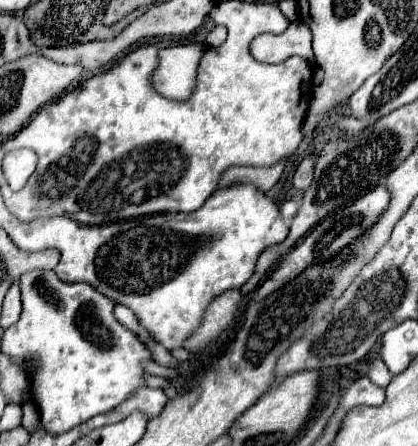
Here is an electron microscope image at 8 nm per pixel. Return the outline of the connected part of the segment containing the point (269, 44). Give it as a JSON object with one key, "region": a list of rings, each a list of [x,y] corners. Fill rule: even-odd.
{"region":[[[294,20],[286,32],[274,36],[274,34],[262,34],[258,36],[250,46],[252,56],[258,62],[284,62],[292,56],[300,56],[306,62],[314,64],[314,52],[312,52],[312,34],[310,30],[300,22]]]}

